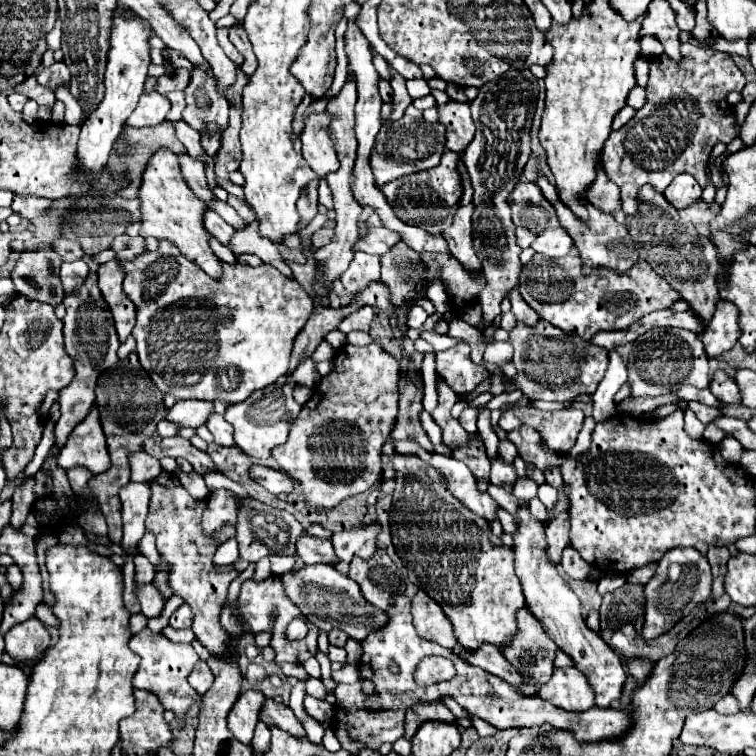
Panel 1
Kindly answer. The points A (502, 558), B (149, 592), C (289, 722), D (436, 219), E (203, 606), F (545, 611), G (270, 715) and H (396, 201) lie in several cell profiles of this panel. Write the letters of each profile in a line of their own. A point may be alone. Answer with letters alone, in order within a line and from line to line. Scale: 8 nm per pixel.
A
B
C G
D H
E
F

